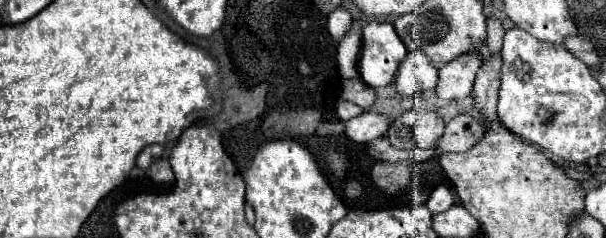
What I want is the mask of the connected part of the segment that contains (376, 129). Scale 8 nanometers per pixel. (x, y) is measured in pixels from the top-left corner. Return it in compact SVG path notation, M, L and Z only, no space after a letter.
M362 113L360 117L354 117L346 121L346 135L356 143L368 143L378 137L382 137L390 127L390 117L382 113Z

